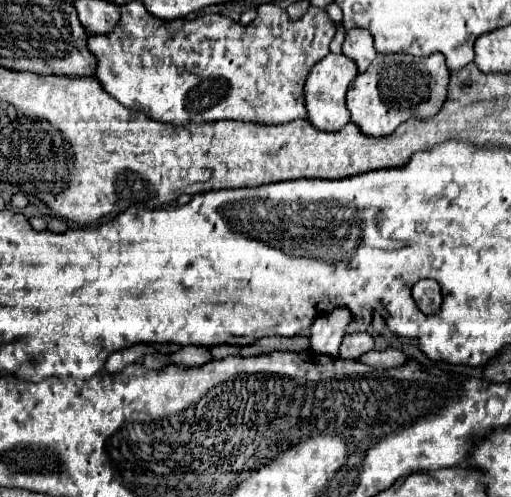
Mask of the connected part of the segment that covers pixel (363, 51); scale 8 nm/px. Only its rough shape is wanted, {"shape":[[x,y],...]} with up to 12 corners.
{"shape":[[349,29],[343,55],[357,63],[359,73],[377,55],[367,29]]}

